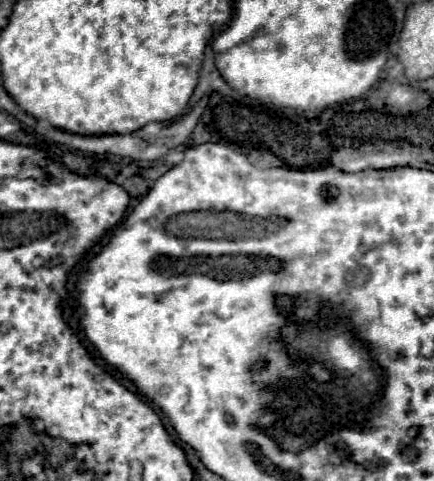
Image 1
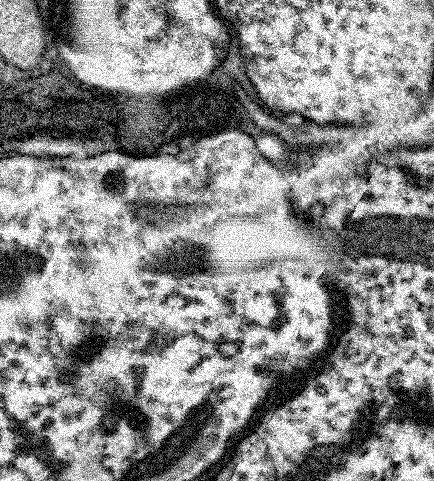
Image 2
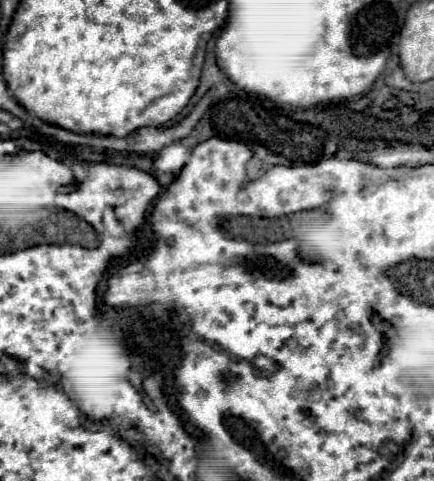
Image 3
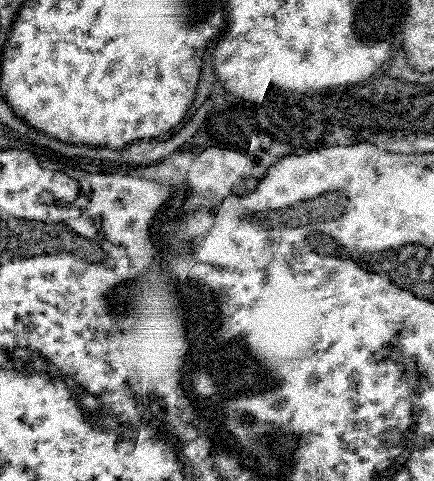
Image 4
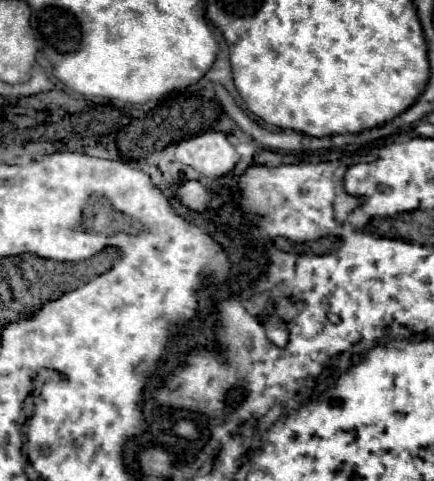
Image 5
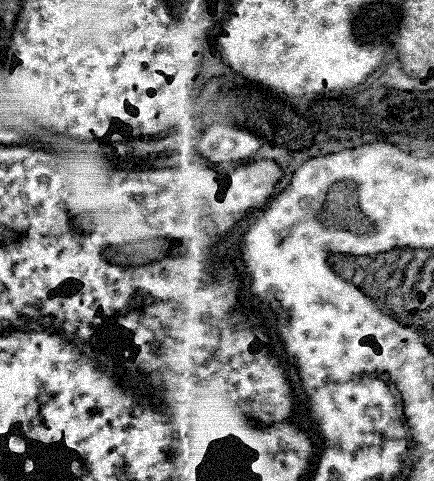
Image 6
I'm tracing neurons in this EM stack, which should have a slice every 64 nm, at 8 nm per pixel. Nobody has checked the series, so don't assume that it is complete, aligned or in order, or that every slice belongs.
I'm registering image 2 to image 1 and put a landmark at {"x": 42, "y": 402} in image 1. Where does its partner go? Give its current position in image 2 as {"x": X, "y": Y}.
{"x": 381, "y": 413}

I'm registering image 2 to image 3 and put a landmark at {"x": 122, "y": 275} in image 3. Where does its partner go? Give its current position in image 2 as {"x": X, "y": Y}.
{"x": 310, "y": 269}

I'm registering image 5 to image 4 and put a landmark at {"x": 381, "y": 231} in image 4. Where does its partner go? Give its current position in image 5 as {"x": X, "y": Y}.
{"x": 56, "y": 243}

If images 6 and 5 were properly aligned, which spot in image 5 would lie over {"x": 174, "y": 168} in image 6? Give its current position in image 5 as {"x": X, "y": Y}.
{"x": 262, "y": 162}

